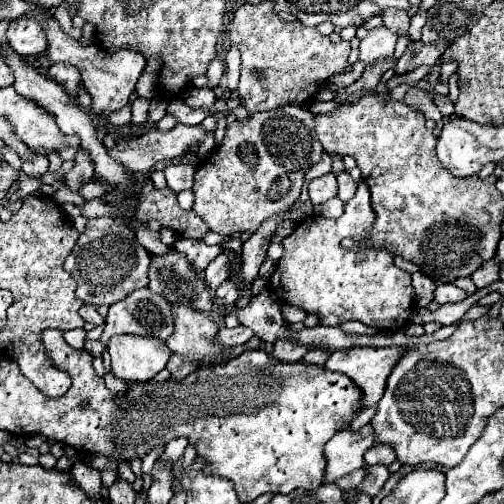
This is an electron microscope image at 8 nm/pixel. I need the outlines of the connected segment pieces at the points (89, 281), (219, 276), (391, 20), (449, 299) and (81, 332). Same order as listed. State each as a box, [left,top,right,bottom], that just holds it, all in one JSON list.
[[65,217,149,305],[205,251,235,289],[383,9,409,39],[435,283,467,305],[64,328,86,349]]

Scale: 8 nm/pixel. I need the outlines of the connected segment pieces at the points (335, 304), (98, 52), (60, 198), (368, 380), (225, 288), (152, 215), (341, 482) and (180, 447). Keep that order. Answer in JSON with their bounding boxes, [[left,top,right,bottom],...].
[[269,181,415,329],[47,17,145,117],[52,184,85,206],[325,345,413,407],[217,279,239,305],[133,179,209,239],[335,467,365,491],[159,437,189,463]]

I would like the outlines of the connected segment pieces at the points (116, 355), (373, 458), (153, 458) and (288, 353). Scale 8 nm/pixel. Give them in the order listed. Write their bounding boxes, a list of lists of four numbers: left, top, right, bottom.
[[107,335,171,381],[365,445,397,467],[142,445,164,476],[271,339,309,363]]

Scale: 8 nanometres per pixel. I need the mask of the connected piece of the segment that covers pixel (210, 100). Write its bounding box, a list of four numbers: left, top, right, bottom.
[185,89,215,109]

